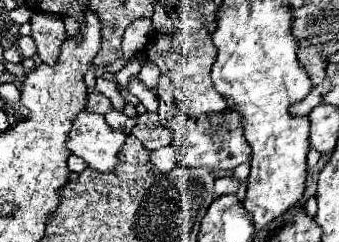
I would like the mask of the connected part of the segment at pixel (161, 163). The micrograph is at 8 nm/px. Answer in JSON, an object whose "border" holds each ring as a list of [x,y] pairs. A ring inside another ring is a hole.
{"border":[[[170,145],[156,149],[156,151],[152,151],[150,161],[158,173],[170,173],[176,165],[176,151]]]}

